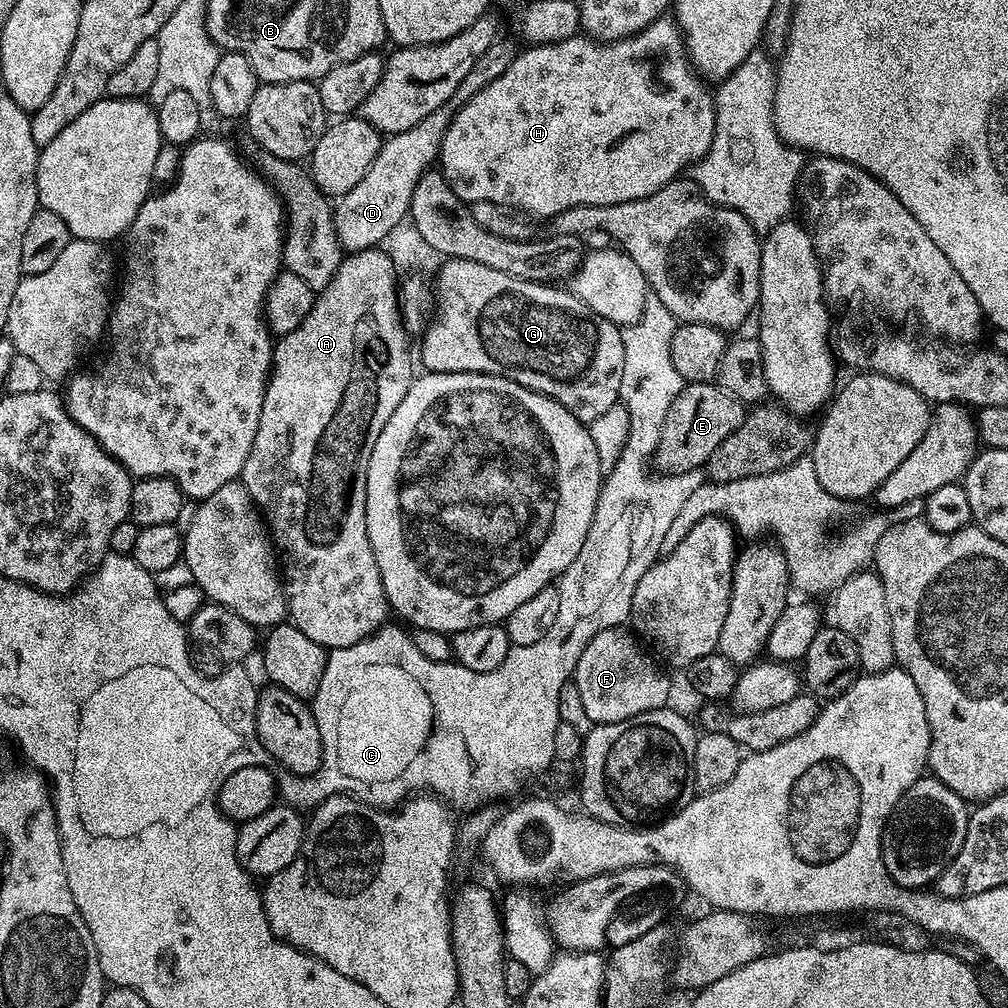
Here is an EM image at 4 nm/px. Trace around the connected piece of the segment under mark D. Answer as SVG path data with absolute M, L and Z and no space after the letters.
M497 37L489 49L478 58L477 62L474 62L473 69L466 74L465 78L462 78L461 85L449 98L447 107L439 108L427 115L418 122L418 125L412 126L409 130L389 135L381 143L379 152L375 155L365 178L362 178L353 190L339 197L333 207L335 232L341 248L351 254L377 247L381 245L390 229L408 216L414 187L417 186L418 178L437 161L452 112L460 109L495 78L501 77L521 51L521 43L519 45L512 38Z

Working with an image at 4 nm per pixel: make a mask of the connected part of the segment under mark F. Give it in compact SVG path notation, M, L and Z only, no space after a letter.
M623 627L602 630L589 642L586 650L582 650L582 658L578 658L574 688L576 684L580 708L592 719L593 725L622 722L669 703L671 682L656 669L657 661L640 649L641 641L631 631L624 631L628 630Z

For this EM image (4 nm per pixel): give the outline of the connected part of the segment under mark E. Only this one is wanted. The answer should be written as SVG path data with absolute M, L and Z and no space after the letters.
M685 383L684 389L678 394L678 398L674 398L666 414L666 422L662 426L656 447L655 467L657 464L661 473L674 476L703 469L710 454L714 454L714 450L718 450L718 446L722 446L722 442L726 442L726 438L734 434L745 415L745 405L725 388L721 388L719 383Z

